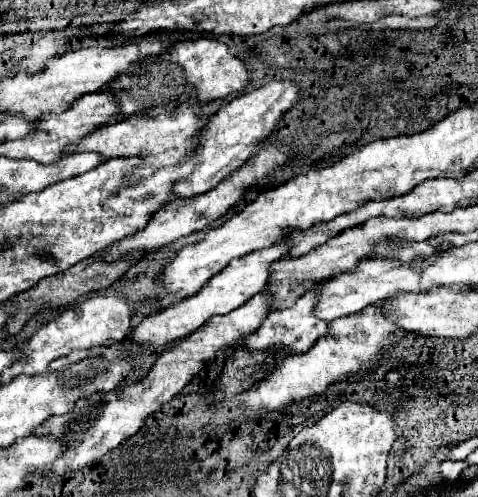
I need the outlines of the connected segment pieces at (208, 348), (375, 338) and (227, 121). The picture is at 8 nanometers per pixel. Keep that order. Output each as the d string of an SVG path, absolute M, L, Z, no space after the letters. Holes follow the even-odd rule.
M264 290L256 294L252 300L242 304L240 308L232 310L226 316L212 316L204 326L200 326L196 332L192 332L188 338L180 340L172 348L164 350L150 372L136 384L124 386L120 390L108 392L108 394L96 394L84 400L78 400L74 410L64 414L64 416L52 416L48 418L34 434L52 434L58 438L68 440L68 450L60 460L56 460L54 470L58 474L66 470L76 470L84 468L84 464L90 464L104 456L108 450L116 448L120 442L126 438L134 436L140 426L144 424L146 416L156 412L158 404L170 402L182 388L196 376L196 372L202 370L202 366L220 350L226 350L228 344L238 344L240 338L246 338L248 334L256 332L264 318L270 314L272 304L270 304L270 292Z
M368 306L346 318L336 318L330 324L328 336L322 336L306 354L294 354L292 350L280 350L278 364L260 380L260 410L280 410L292 402L322 394L328 386L348 380L360 370L364 362L374 360L380 348L396 342L394 324L386 318L380 306ZM284 354L286 354L286 382L284 382Z
M272 80L266 86L260 86L248 94L242 94L222 106L208 122L202 134L200 148L196 154L200 156L200 164L194 168L192 176L182 182L176 182L174 196L176 198L192 198L196 194L212 190L220 180L238 170L250 156L254 156L260 146L268 140L268 136L278 128L282 116L298 102L300 88L292 80Z

